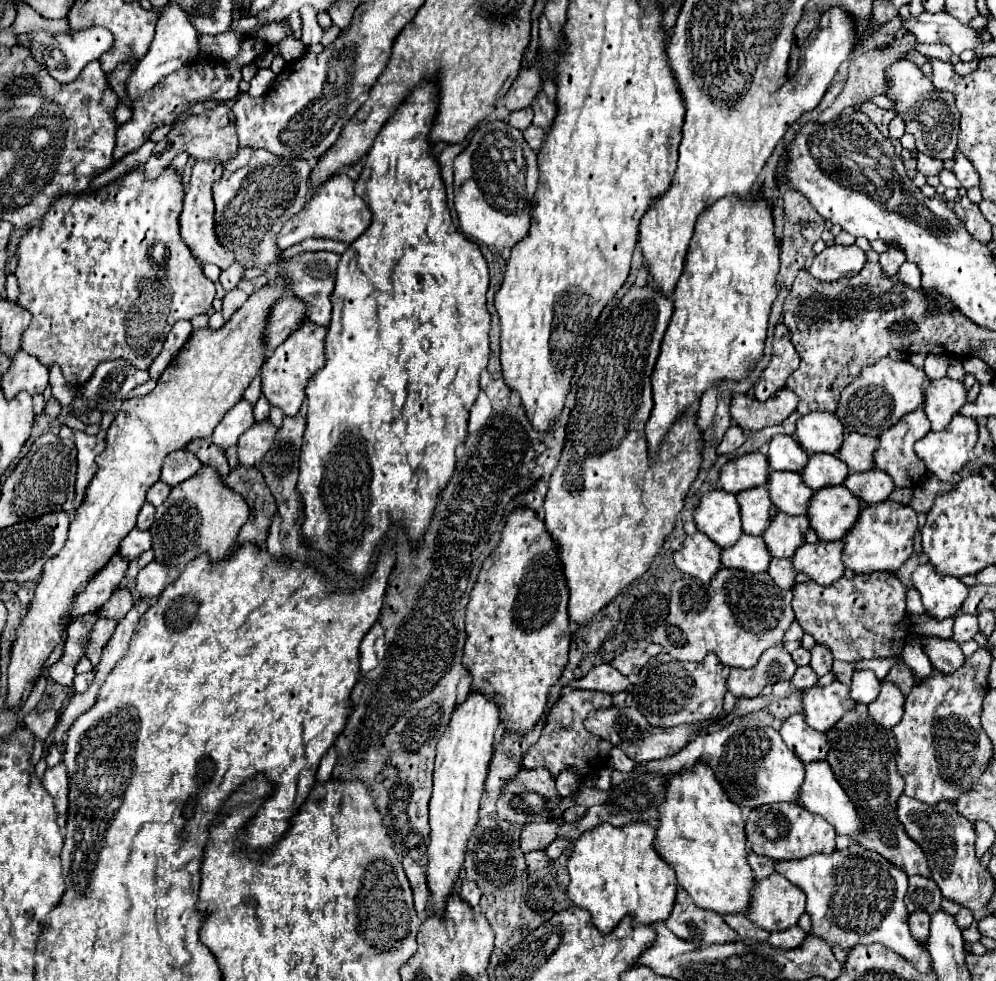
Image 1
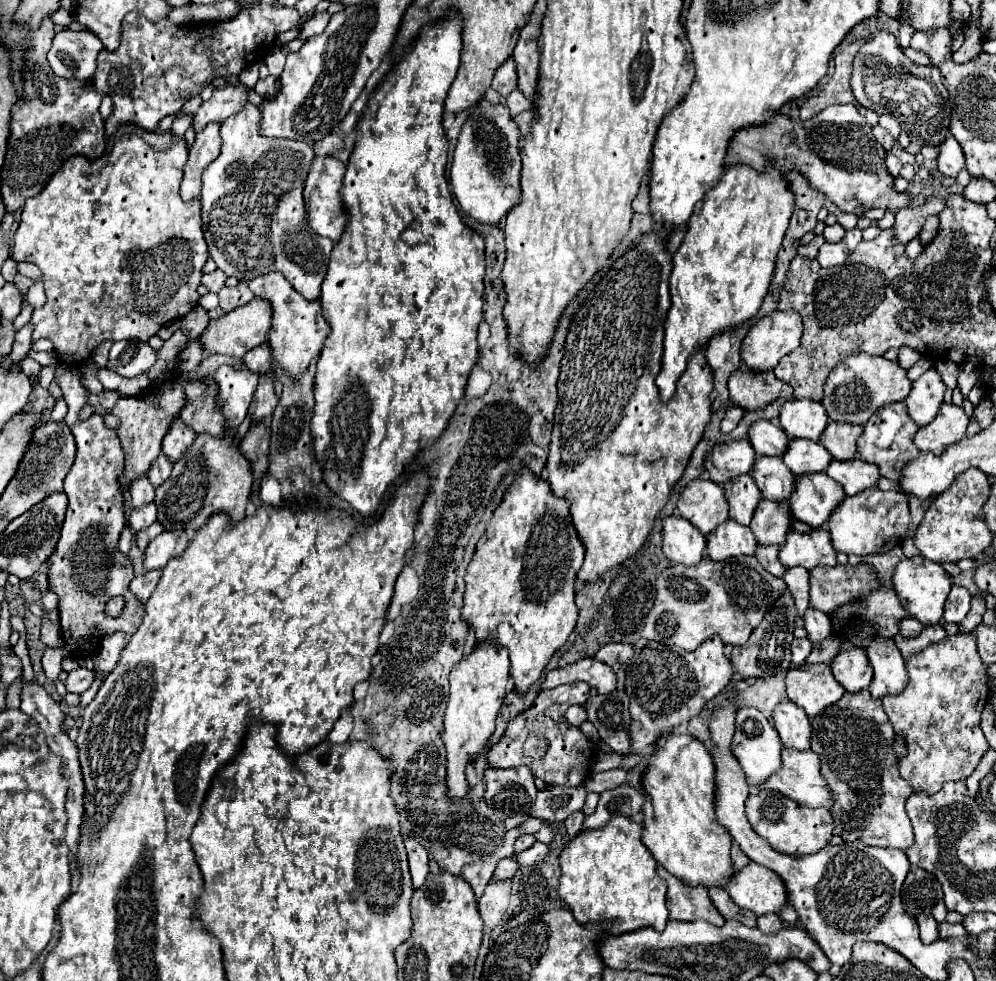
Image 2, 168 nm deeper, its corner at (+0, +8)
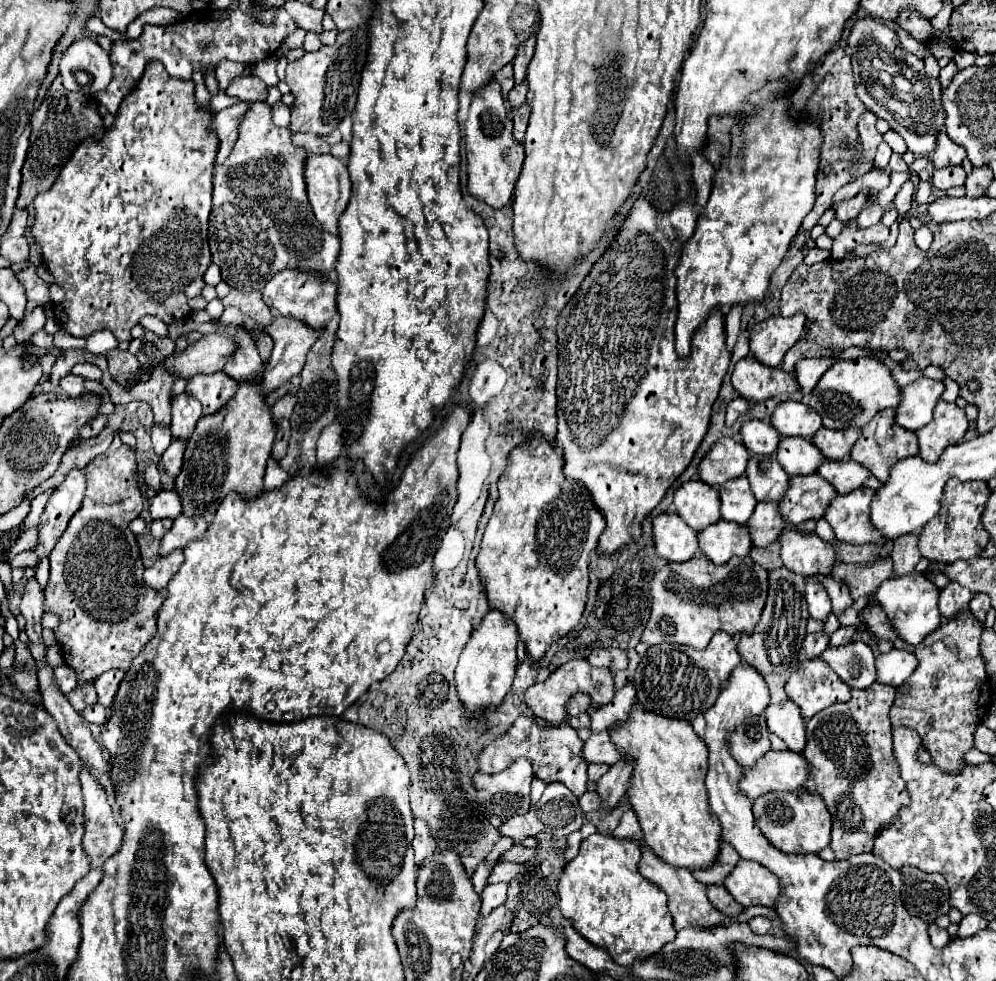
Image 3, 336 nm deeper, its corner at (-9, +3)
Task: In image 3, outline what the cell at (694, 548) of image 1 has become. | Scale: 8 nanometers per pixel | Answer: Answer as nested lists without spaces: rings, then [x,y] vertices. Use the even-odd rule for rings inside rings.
[[[661,513],[653,519],[655,553],[667,561],[689,561],[699,555],[697,533],[677,515]]]

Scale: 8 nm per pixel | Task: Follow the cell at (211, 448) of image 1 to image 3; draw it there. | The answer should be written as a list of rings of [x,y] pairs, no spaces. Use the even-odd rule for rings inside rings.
[[[199,373],[187,381],[187,393],[191,393],[203,405],[203,415],[219,411],[237,391],[237,381],[227,373]]]

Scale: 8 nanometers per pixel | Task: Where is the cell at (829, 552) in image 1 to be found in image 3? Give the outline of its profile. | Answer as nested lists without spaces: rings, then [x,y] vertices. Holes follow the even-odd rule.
[[[787,527],[777,541],[781,545],[783,565],[789,571],[801,573],[803,577],[831,573],[835,563],[833,549],[827,541],[817,537],[817,533],[801,533],[795,527]]]

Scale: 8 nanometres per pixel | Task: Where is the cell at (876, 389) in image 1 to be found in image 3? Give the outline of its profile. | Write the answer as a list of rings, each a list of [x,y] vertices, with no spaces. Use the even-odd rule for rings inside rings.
[[[857,357],[855,361],[853,359],[843,359],[843,361],[837,361],[821,379],[819,383],[815,385],[815,389],[811,391],[811,397],[809,397],[809,407],[813,407],[813,411],[817,411],[823,419],[823,427],[827,429],[845,429],[845,427],[863,427],[867,425],[875,413],[891,407],[895,409],[901,401],[901,395],[899,395],[899,385],[895,383],[895,379],[891,377],[889,369],[877,361],[875,357]]]

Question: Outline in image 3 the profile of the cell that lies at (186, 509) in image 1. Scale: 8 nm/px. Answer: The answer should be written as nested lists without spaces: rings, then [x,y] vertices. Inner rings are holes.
[[[261,381],[239,385],[233,401],[225,405],[221,413],[201,417],[193,437],[187,441],[185,463],[175,479],[183,503],[183,515],[211,519],[227,493],[237,491],[249,499],[263,491],[263,473],[277,433],[271,407],[265,399],[265,393],[261,393]]]

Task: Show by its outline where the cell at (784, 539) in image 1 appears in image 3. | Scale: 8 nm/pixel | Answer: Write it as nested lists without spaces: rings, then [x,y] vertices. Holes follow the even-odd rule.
[[[761,501],[757,503],[753,515],[747,521],[749,535],[755,547],[767,547],[777,541],[779,533],[785,529],[785,521],[777,511],[777,503]]]

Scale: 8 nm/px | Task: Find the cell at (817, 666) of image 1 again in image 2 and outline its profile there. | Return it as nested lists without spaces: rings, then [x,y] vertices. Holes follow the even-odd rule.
[[[808,608],[804,614],[804,628],[808,632],[808,640],[812,644],[820,644],[820,640],[826,640],[832,634],[832,622],[826,614],[816,612],[814,608]]]

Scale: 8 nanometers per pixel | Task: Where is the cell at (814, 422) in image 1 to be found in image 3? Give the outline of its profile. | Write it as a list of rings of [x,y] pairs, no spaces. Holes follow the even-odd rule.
[[[783,401],[771,415],[773,427],[783,437],[813,437],[821,429],[821,417],[801,401]],[[813,433],[813,435],[809,435]]]

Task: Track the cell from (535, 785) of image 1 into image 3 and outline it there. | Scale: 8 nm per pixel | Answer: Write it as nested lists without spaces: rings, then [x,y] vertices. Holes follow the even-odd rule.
[[[519,757],[517,761],[513,761],[513,765],[509,765],[509,769],[497,773],[497,775],[487,775],[477,771],[473,775],[473,787],[477,789],[477,803],[487,809],[487,819],[493,827],[499,827],[505,819],[513,817],[513,815],[525,815],[529,811],[529,785],[533,779],[533,771],[529,765],[529,759]]]

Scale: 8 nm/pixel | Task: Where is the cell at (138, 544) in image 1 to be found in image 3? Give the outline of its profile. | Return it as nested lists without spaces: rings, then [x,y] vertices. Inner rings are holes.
[[[177,489],[159,491],[149,503],[149,513],[153,519],[175,519],[177,515],[181,515],[181,499],[177,497]]]

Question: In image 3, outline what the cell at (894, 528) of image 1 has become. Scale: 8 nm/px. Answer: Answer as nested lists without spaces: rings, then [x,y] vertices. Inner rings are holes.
[[[861,487],[847,495],[837,495],[825,513],[825,521],[831,525],[835,535],[853,545],[885,543],[879,531],[869,523],[869,503],[875,491]]]

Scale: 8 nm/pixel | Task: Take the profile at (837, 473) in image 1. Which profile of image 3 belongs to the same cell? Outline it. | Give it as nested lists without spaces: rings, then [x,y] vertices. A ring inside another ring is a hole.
[[[781,437],[777,447],[777,461],[781,463],[783,471],[793,475],[811,475],[817,471],[817,465],[823,461],[823,453],[803,437]]]

